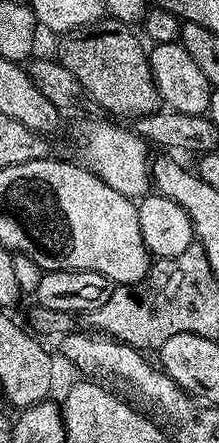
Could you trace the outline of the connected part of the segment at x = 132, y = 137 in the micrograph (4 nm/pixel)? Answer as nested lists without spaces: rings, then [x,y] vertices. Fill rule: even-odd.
[[[107,120],[111,122],[87,122],[83,126],[83,131],[79,134],[79,154],[82,165],[91,170],[105,184],[109,184],[109,188],[113,188],[117,192],[121,192],[121,196],[138,200],[152,189],[151,176],[149,173],[149,157],[147,158],[147,150],[149,144],[143,137],[135,133],[134,129],[125,127],[115,120]]]

